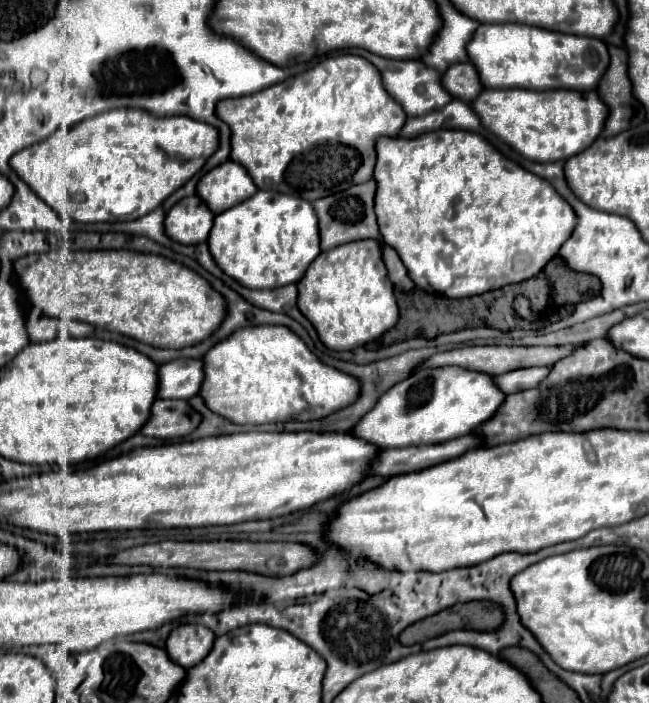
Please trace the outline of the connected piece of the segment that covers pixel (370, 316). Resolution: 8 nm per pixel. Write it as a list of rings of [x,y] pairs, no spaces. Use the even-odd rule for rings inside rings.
[[[356,240],[322,252],[298,282],[298,308],[314,324],[320,340],[330,350],[354,350],[388,332],[398,322],[398,304],[392,292],[386,264],[382,260],[380,240]]]

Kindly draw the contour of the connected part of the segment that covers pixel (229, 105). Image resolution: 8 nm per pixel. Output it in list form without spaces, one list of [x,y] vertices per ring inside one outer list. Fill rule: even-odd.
[[[356,54],[326,58],[304,74],[290,76],[266,90],[240,98],[226,98],[218,102],[218,118],[222,118],[232,130],[230,158],[248,170],[254,184],[258,180],[256,186],[260,190],[272,188],[308,202],[370,180],[376,164],[376,138],[398,136],[406,124],[406,114],[402,112],[402,106],[384,90],[378,68]]]

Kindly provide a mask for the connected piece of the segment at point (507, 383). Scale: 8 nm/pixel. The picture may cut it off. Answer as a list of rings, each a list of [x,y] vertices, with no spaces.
[[[538,366],[538,368],[522,368],[522,370],[512,370],[506,374],[500,374],[496,378],[496,384],[500,386],[502,392],[512,394],[512,392],[520,392],[520,390],[528,390],[538,386],[548,374],[550,374],[550,366]]]

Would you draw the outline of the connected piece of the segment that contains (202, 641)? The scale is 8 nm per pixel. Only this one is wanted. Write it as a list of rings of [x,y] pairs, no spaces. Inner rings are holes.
[[[184,624],[170,632],[166,640],[168,656],[182,668],[192,668],[212,650],[214,632],[200,624]]]

